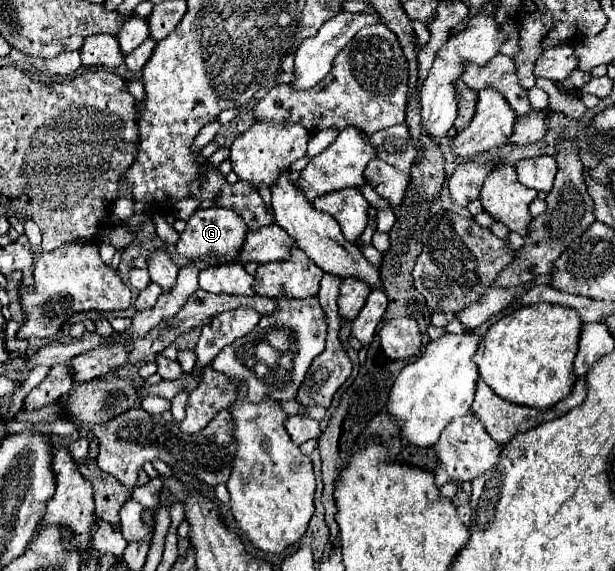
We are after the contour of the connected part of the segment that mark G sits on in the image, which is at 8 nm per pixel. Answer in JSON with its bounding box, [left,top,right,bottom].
[177,206,249,264]

